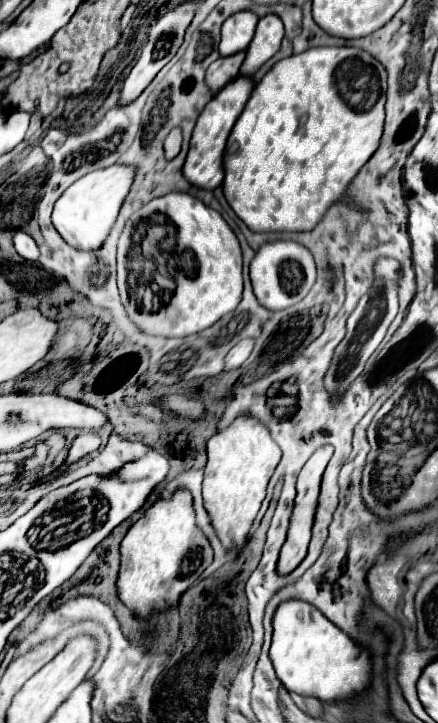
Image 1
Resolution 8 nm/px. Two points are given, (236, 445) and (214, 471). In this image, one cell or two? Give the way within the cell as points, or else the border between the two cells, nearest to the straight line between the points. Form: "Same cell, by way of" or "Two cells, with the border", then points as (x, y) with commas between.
Same cell, by way of (230, 460)

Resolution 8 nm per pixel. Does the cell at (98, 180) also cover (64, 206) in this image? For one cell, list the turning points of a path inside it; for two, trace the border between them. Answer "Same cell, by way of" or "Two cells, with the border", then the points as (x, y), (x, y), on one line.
Same cell, by way of (92, 193)

